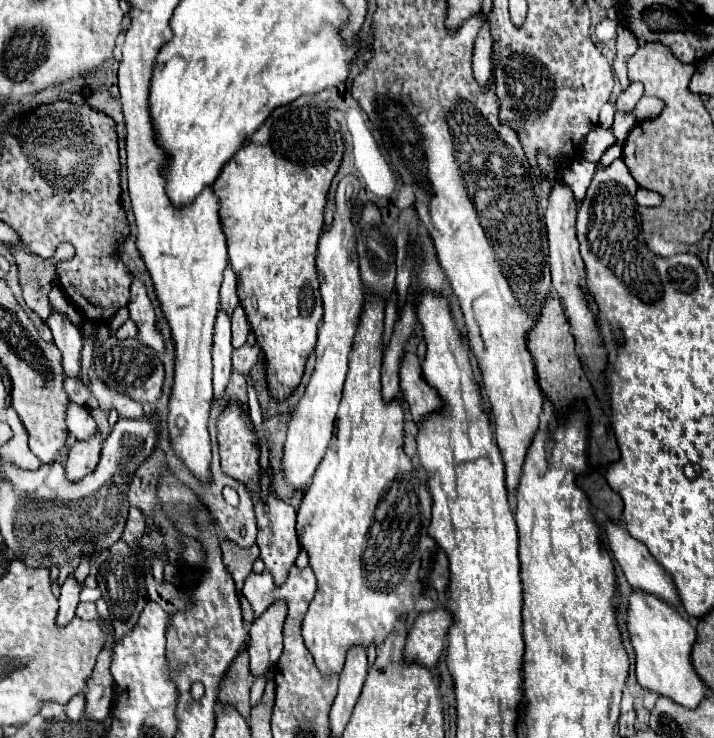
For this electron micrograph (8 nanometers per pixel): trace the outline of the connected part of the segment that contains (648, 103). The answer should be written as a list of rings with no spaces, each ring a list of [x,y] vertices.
[[[643,96],[633,114],[637,120],[647,120],[647,118],[655,118],[657,114],[661,114],[661,110],[663,110],[663,102],[659,98]]]

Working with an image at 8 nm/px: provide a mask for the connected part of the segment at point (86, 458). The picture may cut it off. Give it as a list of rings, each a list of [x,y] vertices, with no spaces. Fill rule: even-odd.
[[[95,430],[91,438],[75,442],[65,462],[65,472],[69,480],[81,480],[95,470],[101,456],[101,442],[103,440],[101,440],[99,430]]]

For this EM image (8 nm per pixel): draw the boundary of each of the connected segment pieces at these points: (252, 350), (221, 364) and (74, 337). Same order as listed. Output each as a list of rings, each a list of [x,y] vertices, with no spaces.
[[[255,342],[255,344],[243,344],[241,348],[237,348],[233,352],[233,368],[237,372],[241,372],[241,374],[247,374],[253,368],[253,364],[257,364],[259,354],[261,354],[259,342]]]
[[[219,308],[215,318],[215,336],[213,336],[213,392],[221,396],[231,376],[231,318],[223,308]]]
[[[51,310],[49,318],[47,318],[47,326],[53,332],[53,340],[57,344],[57,348],[61,348],[63,354],[63,368],[65,368],[65,376],[79,376],[81,370],[81,334],[77,330],[77,326],[61,312]]]

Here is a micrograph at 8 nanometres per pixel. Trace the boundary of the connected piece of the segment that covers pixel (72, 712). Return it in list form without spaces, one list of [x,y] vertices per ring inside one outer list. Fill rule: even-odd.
[[[81,694],[81,696],[75,696],[67,706],[65,706],[65,710],[67,710],[67,716],[69,716],[69,720],[73,720],[73,722],[79,722],[81,718],[83,718],[83,712],[85,712],[85,694]]]

